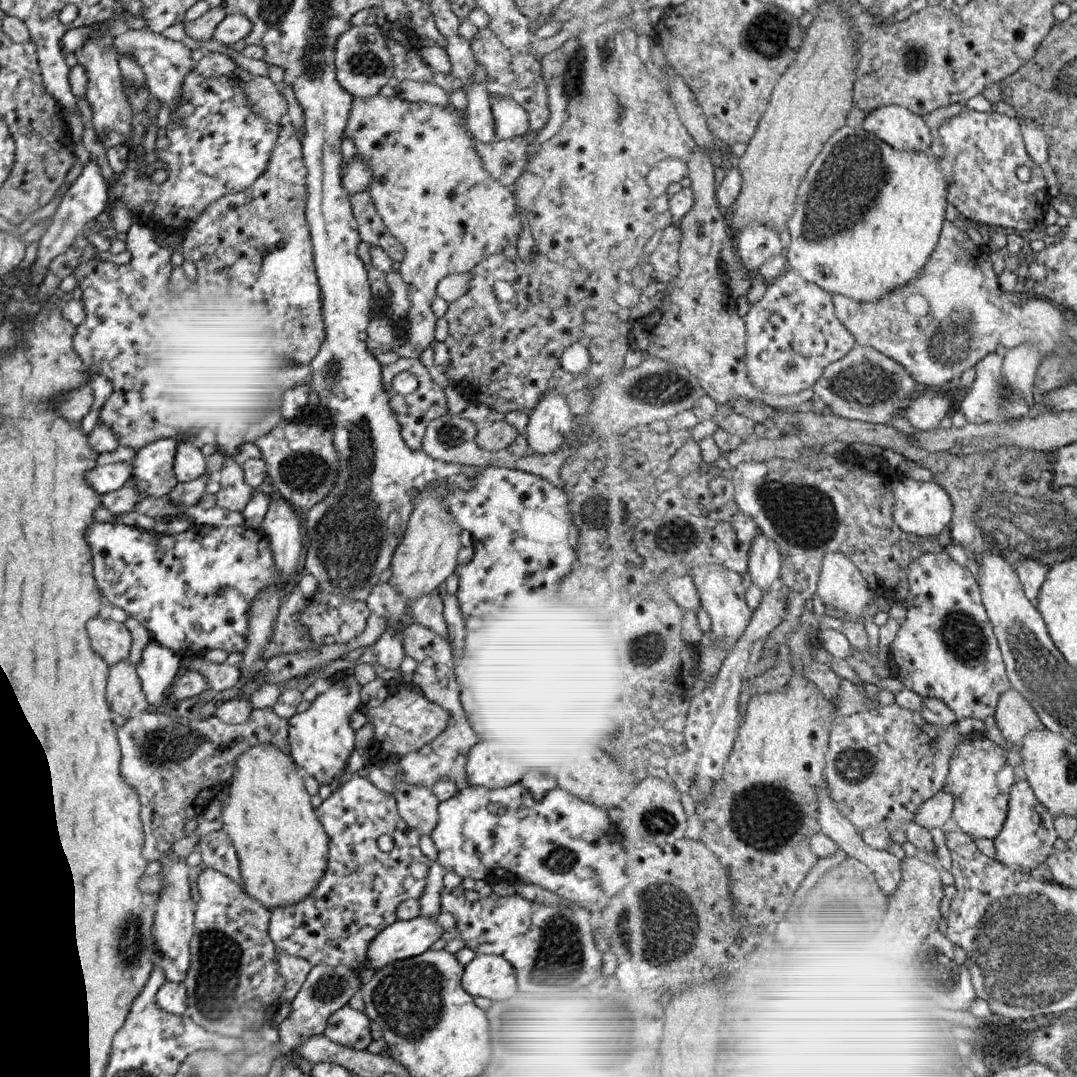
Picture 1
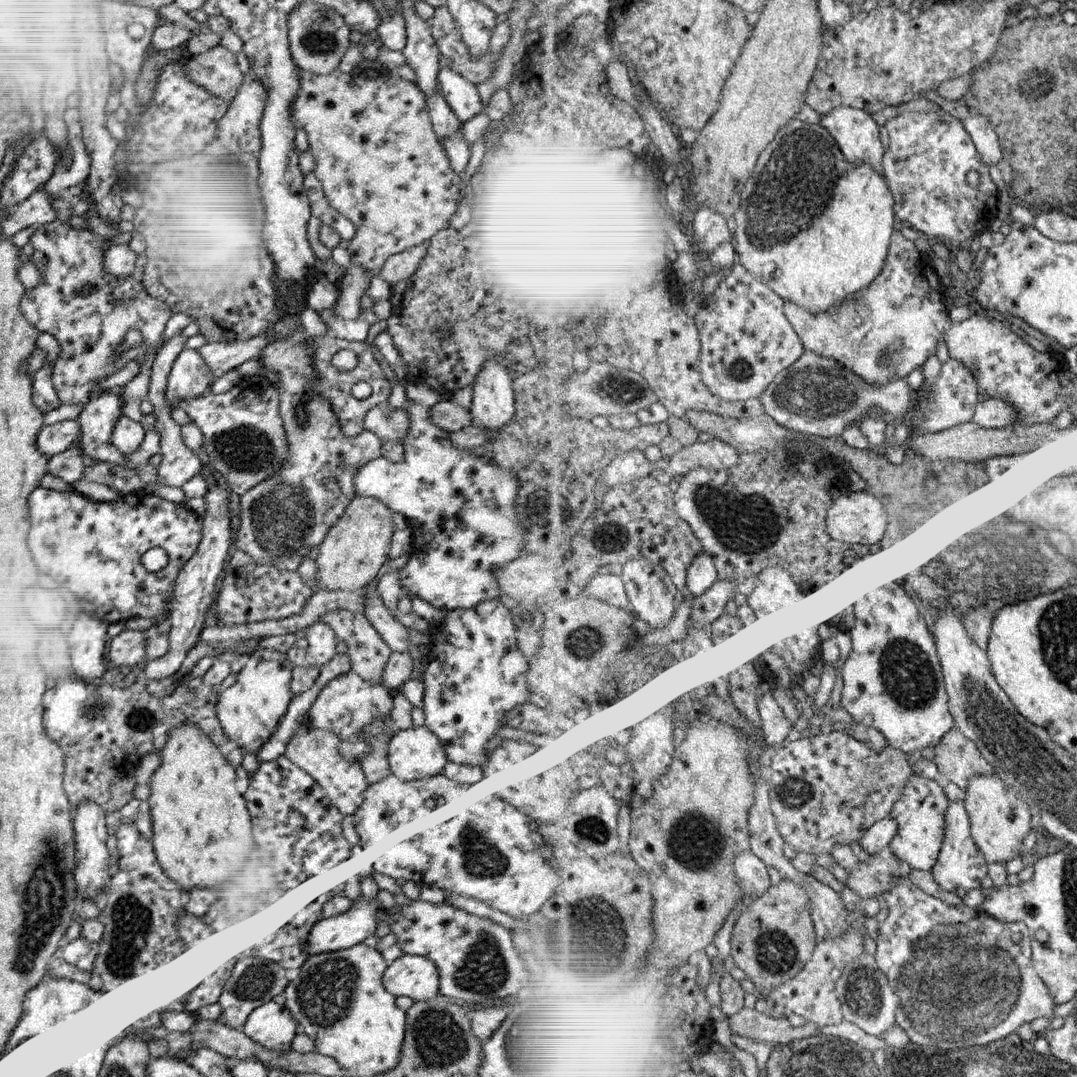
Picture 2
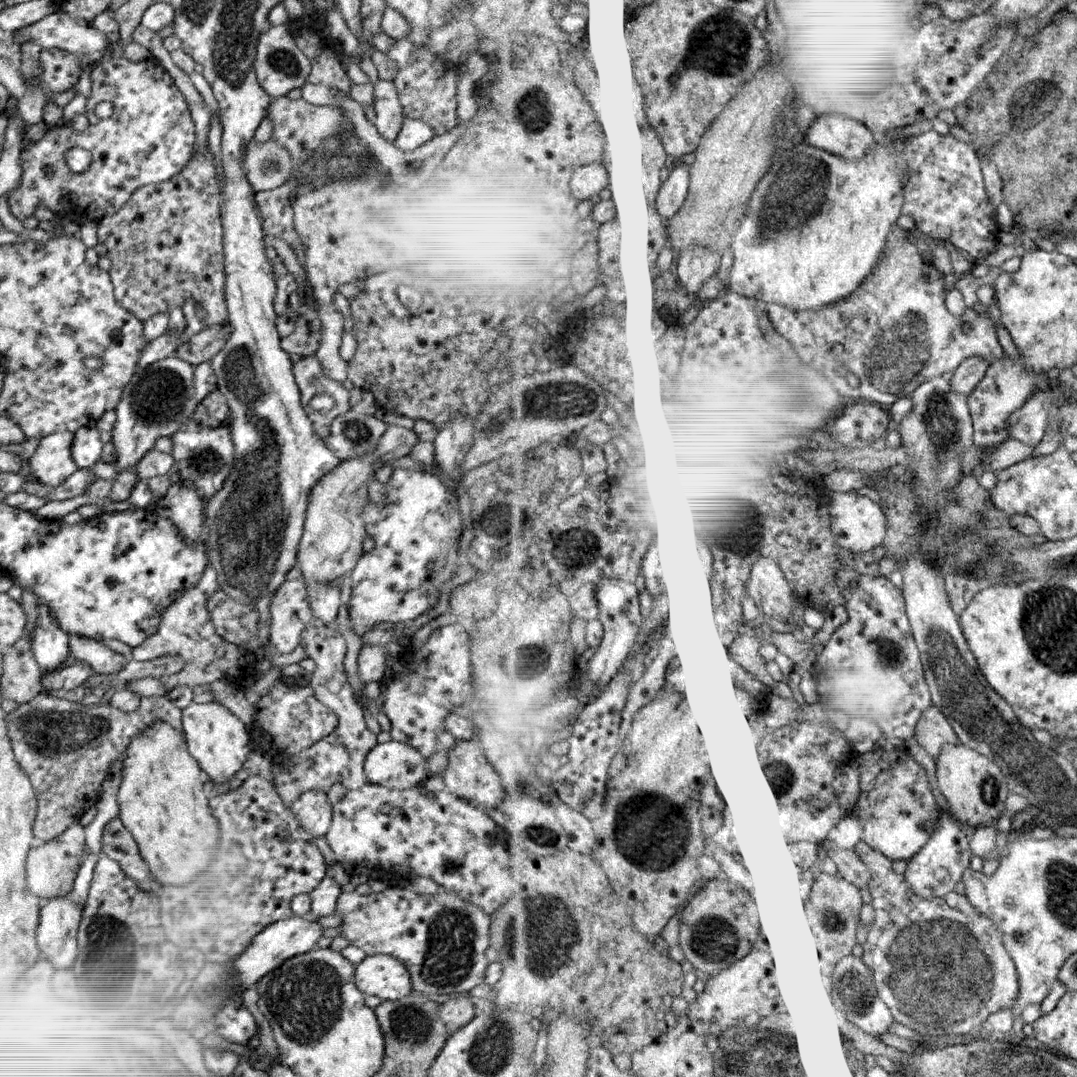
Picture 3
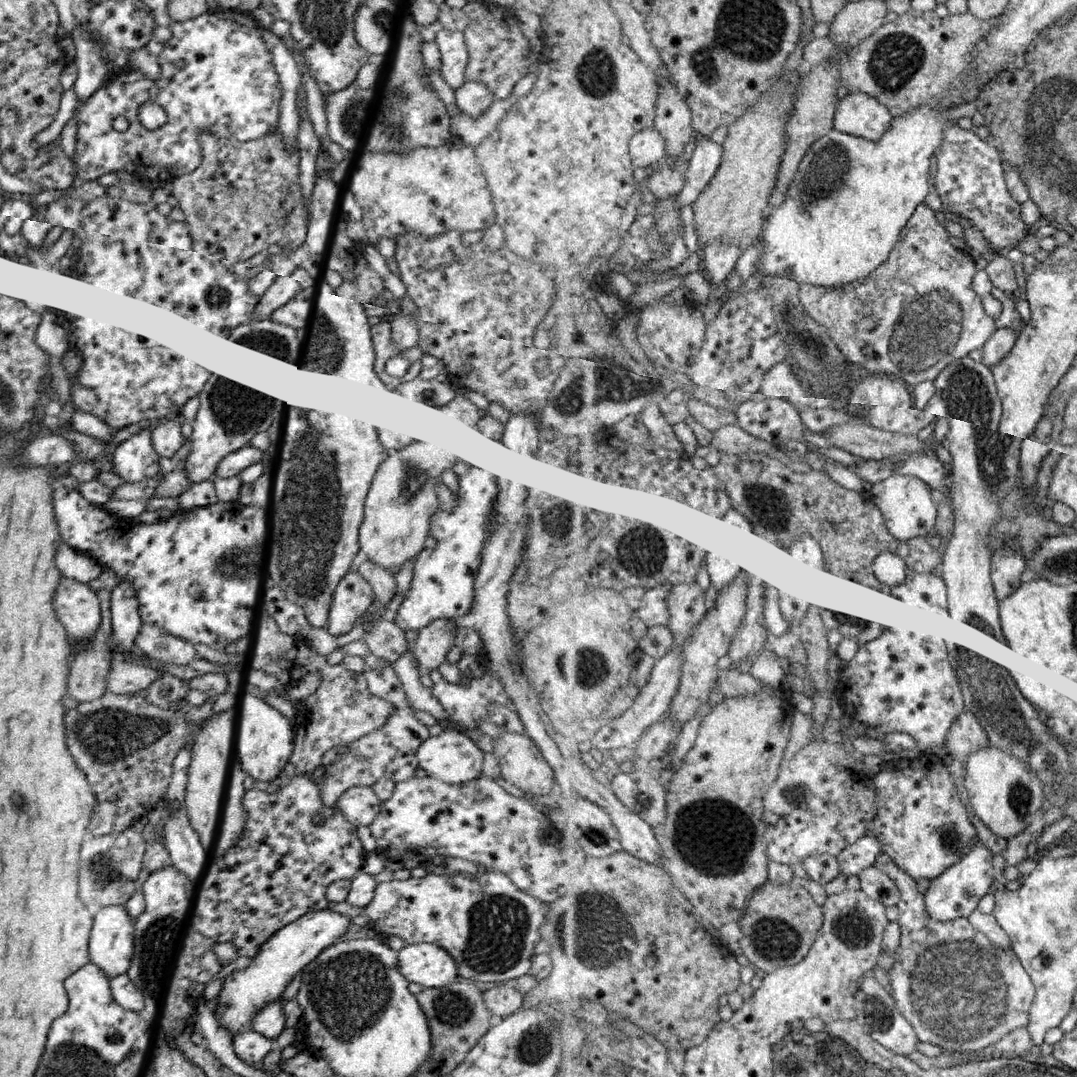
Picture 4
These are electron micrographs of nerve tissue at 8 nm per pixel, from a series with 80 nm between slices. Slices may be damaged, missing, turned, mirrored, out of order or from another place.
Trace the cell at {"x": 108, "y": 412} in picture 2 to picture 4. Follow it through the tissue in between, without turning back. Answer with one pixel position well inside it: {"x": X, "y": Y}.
{"x": 135, "y": 460}

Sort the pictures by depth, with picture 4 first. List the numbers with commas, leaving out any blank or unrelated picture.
4, 3, 1, 2

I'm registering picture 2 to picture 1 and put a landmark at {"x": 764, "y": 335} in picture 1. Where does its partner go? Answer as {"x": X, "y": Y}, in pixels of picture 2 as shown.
{"x": 712, "y": 338}

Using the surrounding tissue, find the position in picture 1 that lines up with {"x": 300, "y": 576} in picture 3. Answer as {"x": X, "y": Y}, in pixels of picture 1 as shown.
{"x": 403, "y": 578}

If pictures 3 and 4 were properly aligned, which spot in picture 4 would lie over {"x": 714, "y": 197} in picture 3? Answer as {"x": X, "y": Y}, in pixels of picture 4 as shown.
{"x": 741, "y": 179}

